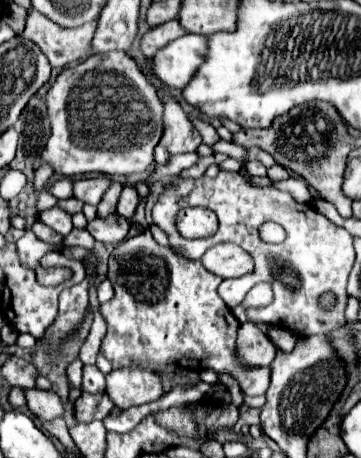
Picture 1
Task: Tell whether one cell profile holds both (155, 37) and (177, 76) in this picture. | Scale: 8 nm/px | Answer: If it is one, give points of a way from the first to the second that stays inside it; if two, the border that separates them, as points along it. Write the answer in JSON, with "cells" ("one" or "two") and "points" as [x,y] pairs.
{"cells":"two","points":[[149,59],[156,52],[159,52],[160,48],[164,48],[164,46],[173,42],[176,38],[180,38],[180,36],[184,36],[187,33]]}

